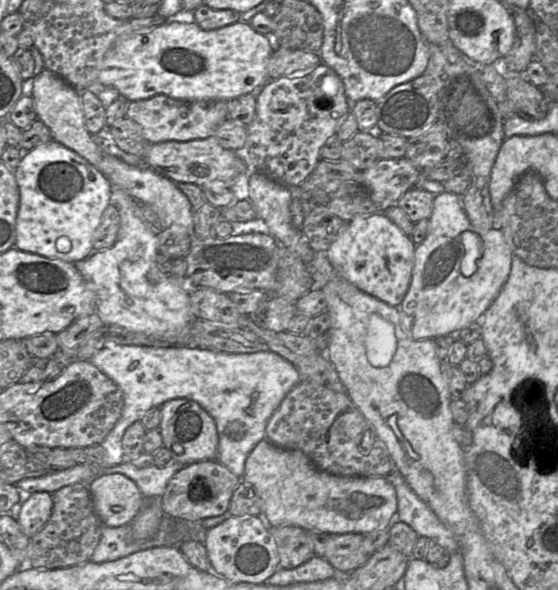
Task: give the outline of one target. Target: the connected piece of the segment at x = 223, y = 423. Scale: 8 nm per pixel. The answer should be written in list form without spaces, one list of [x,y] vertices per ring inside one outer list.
[[[107,341],[89,361],[120,387],[124,399],[119,420],[100,444],[104,449],[99,466],[100,473],[120,473],[127,476],[135,482],[144,498],[161,497],[173,475],[184,467],[172,460],[164,467],[151,465],[146,468],[138,468],[130,461],[125,461],[122,448],[124,432],[134,422],[140,421],[148,409],[160,407],[164,402],[175,398],[187,398],[197,402],[216,424],[218,448],[215,460],[235,476],[242,478],[247,456],[261,440],[266,439],[265,429],[269,418],[289,391],[302,380],[293,364],[271,350],[227,353],[198,347],[125,345]]]

